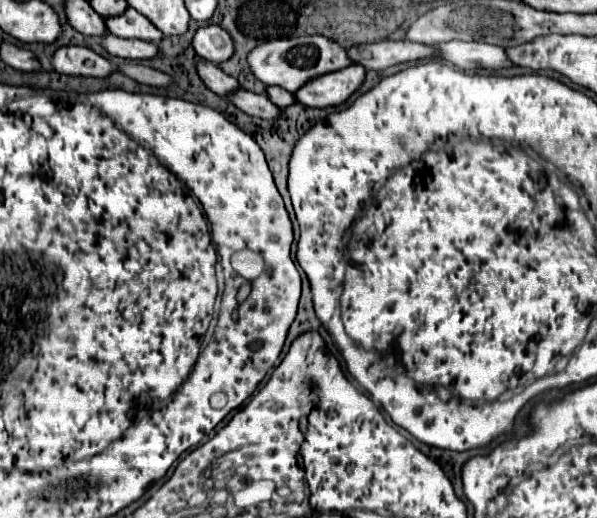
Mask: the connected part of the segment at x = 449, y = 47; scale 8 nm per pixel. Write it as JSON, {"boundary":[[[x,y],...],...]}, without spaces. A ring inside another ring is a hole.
{"boundary":[[[460,40],[436,44],[436,46],[440,48],[444,60],[452,62],[462,70],[476,70],[476,68],[500,70],[512,66],[510,58],[506,58],[506,50],[500,46],[490,46],[482,42],[460,42]]]}

